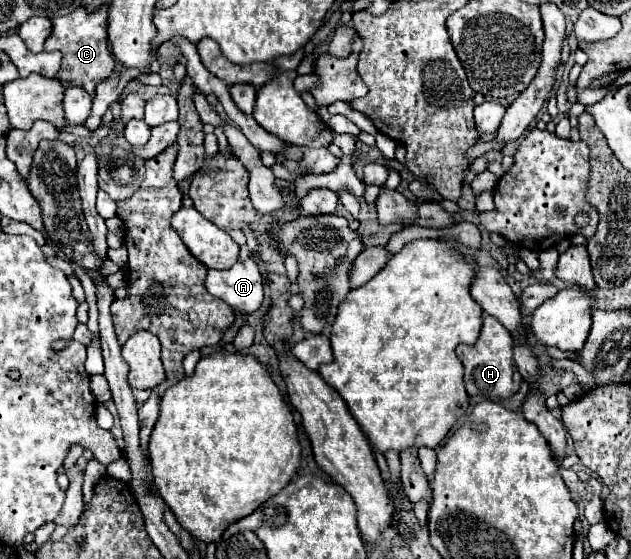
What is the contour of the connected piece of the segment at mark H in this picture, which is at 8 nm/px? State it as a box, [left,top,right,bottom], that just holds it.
[456,316,522,398]

